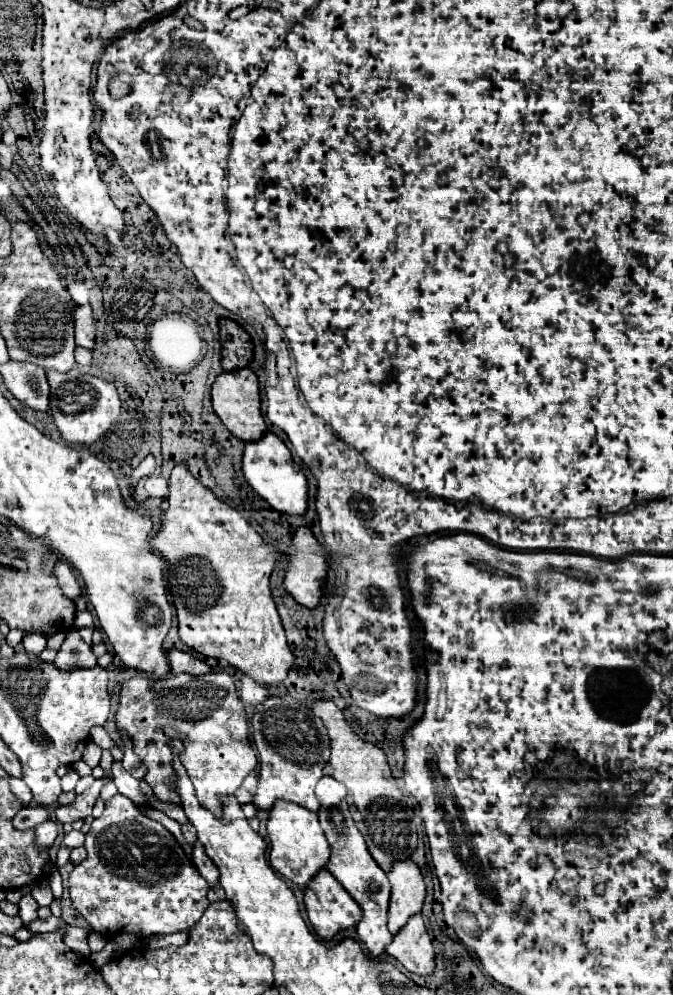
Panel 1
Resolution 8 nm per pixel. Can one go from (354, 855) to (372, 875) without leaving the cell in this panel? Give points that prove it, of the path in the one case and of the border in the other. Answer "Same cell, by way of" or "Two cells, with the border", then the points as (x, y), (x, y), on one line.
Same cell, by way of (358, 869)

